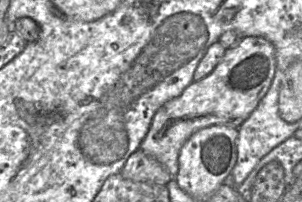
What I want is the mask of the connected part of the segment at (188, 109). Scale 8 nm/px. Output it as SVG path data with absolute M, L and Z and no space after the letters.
M242 37L238 43L226 50L225 55L214 70L199 81L193 81L183 93L166 102L154 115L147 135L143 139L140 150L155 158L175 179L178 169L180 149L188 138L200 129L224 125L238 128L257 107L260 100L268 91L276 71L275 48L263 37Z

